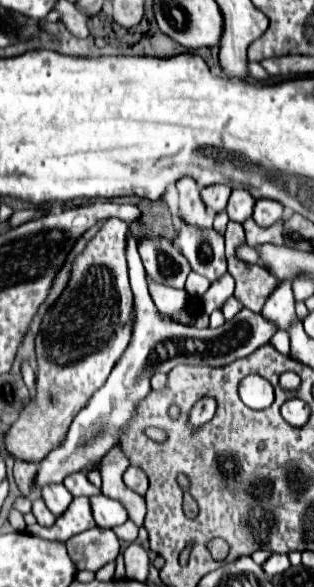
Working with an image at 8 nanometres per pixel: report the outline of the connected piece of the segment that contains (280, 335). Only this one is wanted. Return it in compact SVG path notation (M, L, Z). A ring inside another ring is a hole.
M277 332L277 334L271 338L269 344L271 344L277 352L281 352L283 356L291 356L290 339L285 332Z

